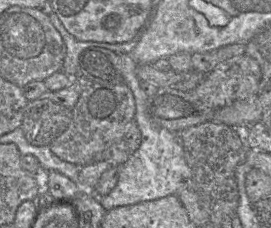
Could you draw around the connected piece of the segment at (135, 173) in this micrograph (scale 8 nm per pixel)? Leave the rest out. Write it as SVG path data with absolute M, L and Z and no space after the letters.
M118 54L120 57L120 72L135 99L135 122L137 123L142 141L139 148L130 154L129 159L119 166L119 179L113 190L104 197L98 197L105 211L120 206L157 200L169 195L177 195L178 190L187 179L192 170L186 162L184 148L178 133L173 133L161 126L152 123L147 114L146 93L140 88L140 80L136 73L137 63L129 54Z

